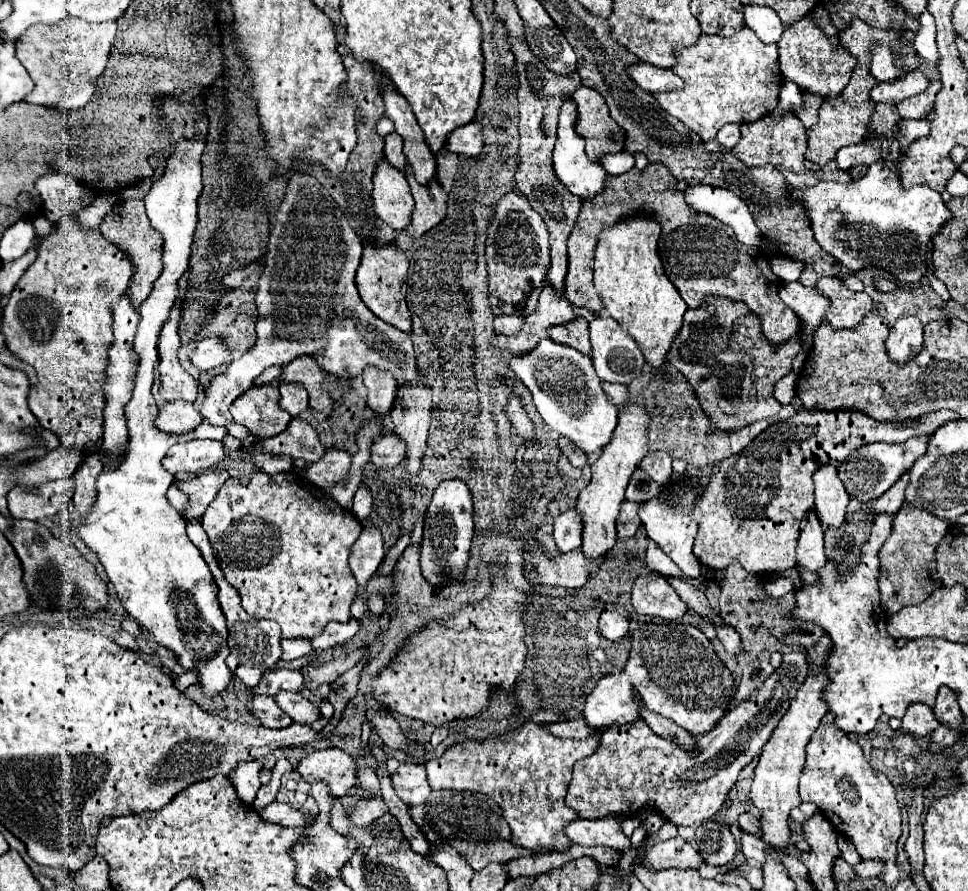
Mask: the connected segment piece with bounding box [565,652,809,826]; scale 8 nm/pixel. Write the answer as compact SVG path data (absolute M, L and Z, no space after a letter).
M787 652L781 666L765 678L763 686L747 700L731 708L721 722L705 736L697 738L697 752L687 754L673 742L657 736L645 720L635 724L615 724L603 730L599 748L573 768L573 780L565 804L581 818L597 820L609 814L635 818L641 810L655 810L675 826L693 826L717 814L731 788L737 786L739 772L761 754L789 702L807 676L805 652Z

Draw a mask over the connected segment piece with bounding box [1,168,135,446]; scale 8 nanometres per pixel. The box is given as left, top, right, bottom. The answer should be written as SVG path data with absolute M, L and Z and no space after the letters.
M53 168L35 180L35 190L43 200L43 214L53 224L53 232L41 240L35 262L25 270L7 298L1 330L9 352L37 372L37 384L31 386L27 398L37 422L47 430L55 430L67 446L93 446L103 436L103 384L105 366L109 362L107 350L113 342L111 304L129 288L129 276L135 266L127 254L107 242L99 230L81 228L77 222L75 214L95 198L89 186L79 184L73 176Z

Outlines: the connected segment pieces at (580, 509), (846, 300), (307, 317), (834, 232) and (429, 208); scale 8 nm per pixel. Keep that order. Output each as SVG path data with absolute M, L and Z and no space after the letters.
M627 406L619 410L619 424L615 428L615 434L611 438L611 442L603 448L599 460L591 466L593 478L591 482L579 492L575 510L583 520L583 554L587 558L587 572L591 576L595 576L607 554L611 552L611 548L617 542L617 530L615 530L615 518L619 514L619 506L625 500L625 488L629 484L631 474L635 472L635 468L639 466L639 462L645 458L647 454L647 428L649 428L651 416L647 414L645 408L641 406Z
M821 278L815 288L831 300L831 310L827 310L823 318L833 330L859 326L873 308L873 302L865 292L847 290L839 278Z
M291 178L285 202L275 214L265 268L255 294L259 308L257 344L205 386L205 398L199 408L203 422L227 426L233 420L229 406L251 388L253 380L265 368L285 366L297 356L313 356L335 378L357 378L365 366L373 366L387 370L397 386L417 384L419 364L411 336L377 318L359 298L355 272L361 252L361 240L323 186L315 178Z
M875 162L867 174L849 184L817 182L805 188L787 186L787 198L805 208L815 240L839 264L857 272L861 268L881 268L891 272L901 284L919 282L927 270L927 252L939 228L951 220L941 194L929 186L903 190L887 162Z
M405 168L407 182L411 186L411 194L415 198L415 210L413 210L413 222L409 226L409 234L413 238L423 236L433 226L437 226L445 214L447 214L447 194L439 186L437 180L431 180L431 186L421 186L415 178L411 168Z

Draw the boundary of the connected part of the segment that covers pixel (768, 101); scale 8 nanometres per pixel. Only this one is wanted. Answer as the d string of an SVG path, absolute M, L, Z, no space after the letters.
M743 26L731 38L701 34L693 46L675 50L675 58L677 62L671 70L685 80L685 86L683 90L659 92L655 100L703 142L715 140L725 124L753 122L777 108L779 86L783 82L777 44L763 44L749 26Z

